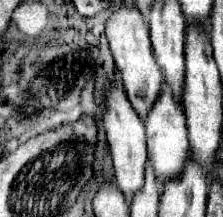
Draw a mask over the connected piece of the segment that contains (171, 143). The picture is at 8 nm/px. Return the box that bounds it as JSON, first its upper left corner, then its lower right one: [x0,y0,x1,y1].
[145,84,187,182]

